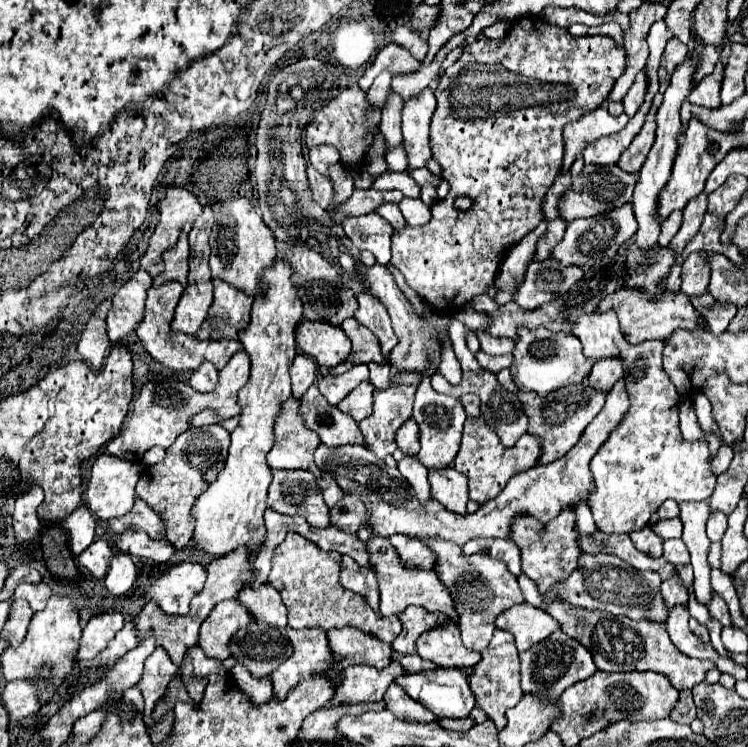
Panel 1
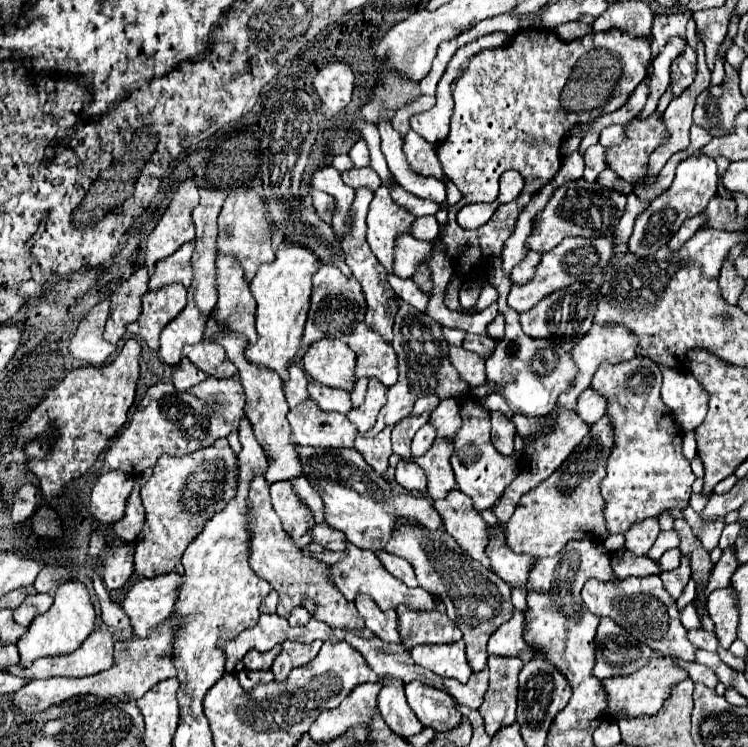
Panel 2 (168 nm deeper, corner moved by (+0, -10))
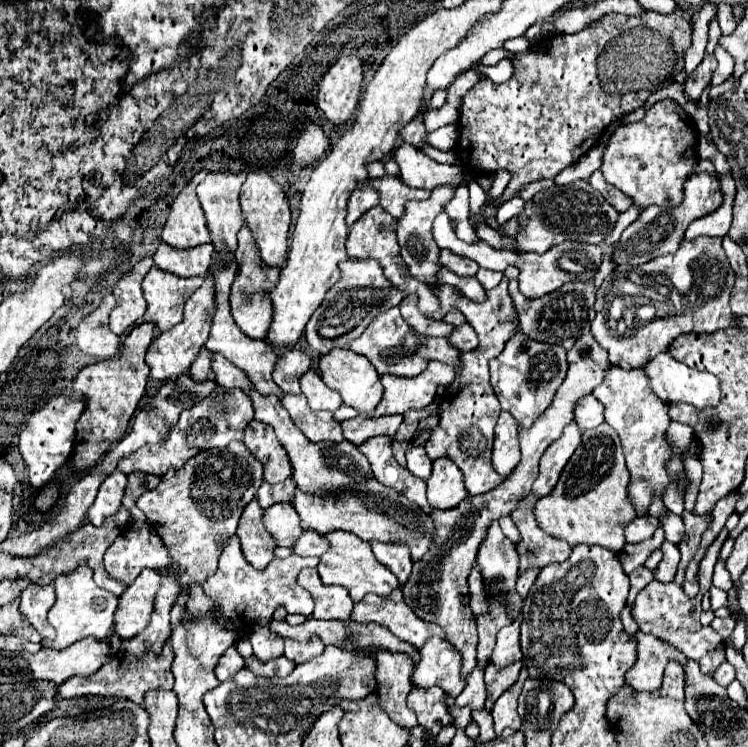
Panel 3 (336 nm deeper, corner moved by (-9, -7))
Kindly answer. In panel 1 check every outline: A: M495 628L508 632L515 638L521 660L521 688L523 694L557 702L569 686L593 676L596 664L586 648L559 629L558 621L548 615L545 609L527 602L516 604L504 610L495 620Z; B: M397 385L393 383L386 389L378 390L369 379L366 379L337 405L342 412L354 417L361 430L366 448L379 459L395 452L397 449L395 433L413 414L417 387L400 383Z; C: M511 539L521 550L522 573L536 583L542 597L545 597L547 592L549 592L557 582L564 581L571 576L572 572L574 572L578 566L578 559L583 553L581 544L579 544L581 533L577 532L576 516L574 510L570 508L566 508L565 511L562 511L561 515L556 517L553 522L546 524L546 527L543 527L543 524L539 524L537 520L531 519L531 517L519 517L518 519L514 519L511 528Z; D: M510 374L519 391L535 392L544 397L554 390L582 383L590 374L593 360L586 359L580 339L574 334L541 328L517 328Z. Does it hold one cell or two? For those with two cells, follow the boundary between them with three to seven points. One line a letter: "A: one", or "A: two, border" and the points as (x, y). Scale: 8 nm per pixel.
A: two, border (558, 629), (554, 630), (537, 644), (534, 643), (527, 649), (519, 651)
B: two, border (375, 389), (372, 393), (371, 413), (358, 423)
C: one
D: one

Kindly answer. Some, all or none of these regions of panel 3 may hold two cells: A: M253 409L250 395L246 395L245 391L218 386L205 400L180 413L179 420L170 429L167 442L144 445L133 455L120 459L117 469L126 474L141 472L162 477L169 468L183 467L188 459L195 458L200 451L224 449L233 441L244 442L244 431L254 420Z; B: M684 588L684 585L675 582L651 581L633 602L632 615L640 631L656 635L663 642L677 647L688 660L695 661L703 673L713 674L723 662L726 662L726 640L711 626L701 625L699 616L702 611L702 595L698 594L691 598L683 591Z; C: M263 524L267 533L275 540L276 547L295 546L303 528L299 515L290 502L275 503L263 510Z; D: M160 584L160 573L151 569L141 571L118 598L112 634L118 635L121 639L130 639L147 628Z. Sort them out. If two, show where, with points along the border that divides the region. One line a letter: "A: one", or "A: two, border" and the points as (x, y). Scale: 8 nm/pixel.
A: one
B: one
C: one
D: one

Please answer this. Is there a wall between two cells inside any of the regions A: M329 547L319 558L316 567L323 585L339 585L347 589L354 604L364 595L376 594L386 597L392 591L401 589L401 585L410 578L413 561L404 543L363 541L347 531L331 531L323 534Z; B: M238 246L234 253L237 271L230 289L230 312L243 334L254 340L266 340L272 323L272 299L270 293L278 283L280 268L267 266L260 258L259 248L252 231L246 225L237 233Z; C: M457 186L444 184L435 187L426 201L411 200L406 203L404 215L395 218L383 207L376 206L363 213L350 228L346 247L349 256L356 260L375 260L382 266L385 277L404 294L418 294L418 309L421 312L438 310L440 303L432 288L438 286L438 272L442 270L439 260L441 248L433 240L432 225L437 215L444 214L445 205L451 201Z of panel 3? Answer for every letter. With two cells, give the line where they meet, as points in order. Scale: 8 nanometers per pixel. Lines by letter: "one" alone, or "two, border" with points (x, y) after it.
A: two, border (370, 542), (372, 554), (397, 579), (400, 585)
B: one
C: two, border (397, 219), (395, 239), (402, 261), (415, 279), (431, 288)

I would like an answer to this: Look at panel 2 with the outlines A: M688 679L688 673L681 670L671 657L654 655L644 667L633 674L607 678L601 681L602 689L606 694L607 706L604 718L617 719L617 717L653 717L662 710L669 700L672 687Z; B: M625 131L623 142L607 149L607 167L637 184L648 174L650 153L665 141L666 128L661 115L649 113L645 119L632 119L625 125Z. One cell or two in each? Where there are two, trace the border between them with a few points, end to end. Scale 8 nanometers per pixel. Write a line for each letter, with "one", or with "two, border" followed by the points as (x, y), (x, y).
A: one
B: one

